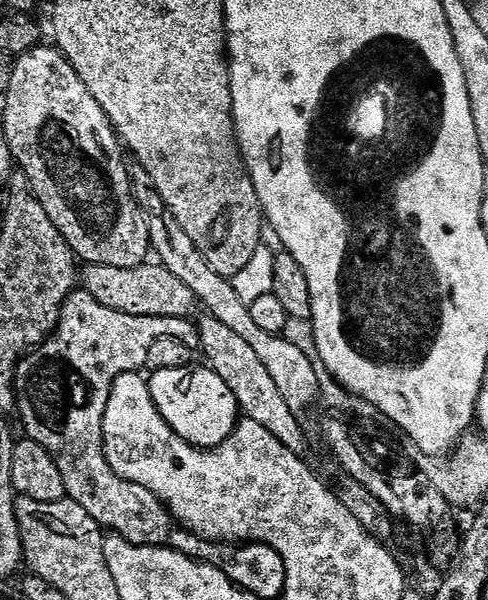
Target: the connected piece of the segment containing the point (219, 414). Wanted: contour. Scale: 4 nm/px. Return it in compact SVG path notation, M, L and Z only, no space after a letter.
M186 366L175 370L159 370L148 377L151 398L159 410L159 414L171 426L179 438L195 448L218 448L224 440L235 431L239 423L239 409L235 402L235 394L227 390L227 382L219 378L213 369L200 366L192 372Z

